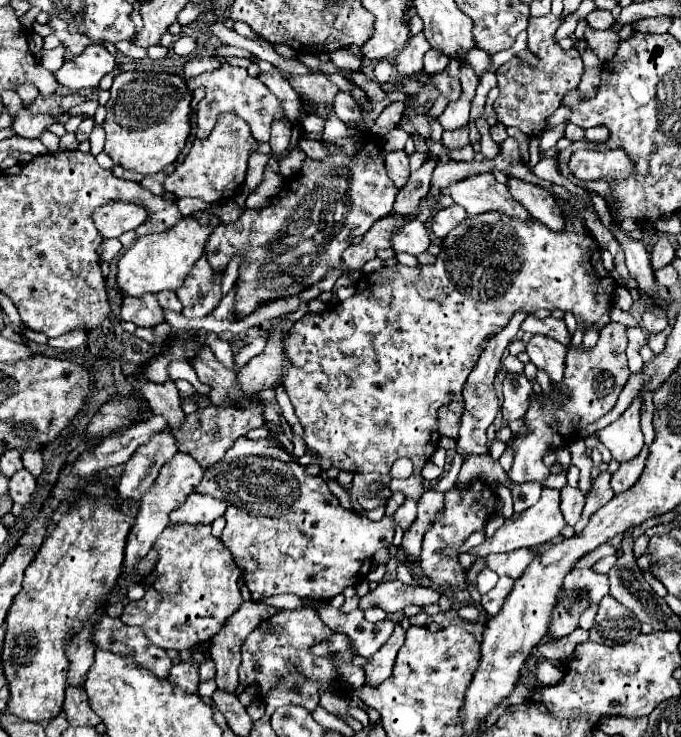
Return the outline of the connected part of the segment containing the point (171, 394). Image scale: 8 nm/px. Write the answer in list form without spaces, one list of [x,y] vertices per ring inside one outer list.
[[[133,376],[133,384],[135,382],[141,394],[147,398],[147,404],[151,406],[153,414],[161,414],[171,428],[179,430],[185,422],[185,412],[181,410],[181,398],[175,384],[169,380],[163,384],[155,384],[147,382],[145,378],[139,380],[139,376]]]

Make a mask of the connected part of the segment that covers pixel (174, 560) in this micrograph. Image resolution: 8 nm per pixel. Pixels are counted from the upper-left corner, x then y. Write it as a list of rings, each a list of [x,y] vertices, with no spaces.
[[[177,524],[169,528],[169,534],[161,534],[155,542],[153,548],[159,554],[157,566],[155,570],[143,578],[145,586],[151,588],[147,598],[139,600],[139,602],[129,602],[125,606],[125,612],[121,614],[121,622],[131,624],[131,626],[139,626],[143,628],[143,632],[147,634],[147,638],[165,650],[187,650],[191,646],[195,646],[201,640],[209,640],[213,638],[223,624],[229,620],[229,616],[243,604],[241,598],[241,590],[239,590],[239,570],[235,570],[235,562],[231,558],[231,552],[223,546],[223,542],[211,533],[211,525],[203,524]]]

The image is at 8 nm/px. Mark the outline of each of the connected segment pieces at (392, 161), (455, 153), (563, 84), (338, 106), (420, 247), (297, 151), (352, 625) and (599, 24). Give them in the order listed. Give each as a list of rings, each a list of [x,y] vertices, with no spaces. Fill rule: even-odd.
[[[405,150],[389,152],[389,154],[385,156],[385,166],[387,166],[387,174],[389,174],[389,178],[393,180],[395,188],[401,190],[401,188],[405,186],[405,182],[409,180],[409,174],[411,174]]]
[[[463,146],[461,150],[447,150],[447,156],[449,156],[449,160],[461,160],[461,162],[471,162],[473,160],[473,148],[471,146]]]
[[[553,14],[531,18],[527,28],[529,34],[527,50],[535,58],[539,58],[539,64],[529,66],[529,64],[519,64],[517,60],[509,60],[497,70],[499,98],[493,104],[497,120],[505,126],[515,126],[529,136],[539,136],[545,130],[547,118],[561,106],[563,96],[579,86],[583,76],[581,54],[575,48],[561,50],[555,40],[555,30],[559,28],[559,24],[561,24],[561,16],[553,16]]]
[[[339,92],[335,96],[333,112],[343,122],[355,122],[355,124],[359,124],[359,120],[361,120],[361,110],[359,110],[357,102],[353,100],[353,96],[349,92]]]
[[[417,218],[403,222],[391,236],[391,246],[395,252],[407,252],[413,256],[427,252],[429,242],[429,232]]]
[[[293,148],[291,154],[279,162],[279,174],[283,178],[295,178],[295,174],[299,172],[299,166],[305,158],[307,156],[305,156],[305,152],[301,152],[301,148]]]
[[[325,602],[315,606],[315,612],[319,614],[321,622],[327,624],[333,632],[345,634],[353,644],[353,652],[363,658],[375,654],[387,642],[387,638],[393,632],[393,626],[395,626],[395,622],[391,622],[391,620],[371,624],[363,618],[363,612],[359,608],[349,614],[343,614],[341,610],[337,610]]]
[[[593,10],[589,16],[587,16],[587,22],[589,22],[589,26],[591,28],[595,28],[595,30],[607,30],[607,28],[611,28],[611,24],[613,24],[613,16],[611,16],[611,12],[609,10]]]

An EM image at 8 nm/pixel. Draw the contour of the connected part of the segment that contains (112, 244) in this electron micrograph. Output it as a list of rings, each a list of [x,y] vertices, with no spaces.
[[[117,238],[105,239],[97,250],[101,262],[109,262],[115,258],[122,249]]]

